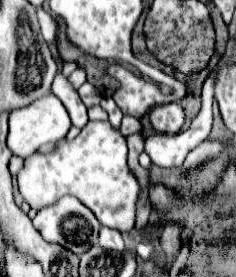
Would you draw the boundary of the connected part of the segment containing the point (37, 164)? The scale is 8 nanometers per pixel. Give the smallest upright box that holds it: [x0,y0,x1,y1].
[17,122,141,232]

